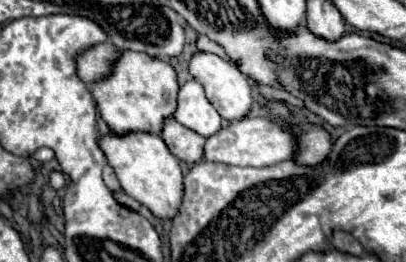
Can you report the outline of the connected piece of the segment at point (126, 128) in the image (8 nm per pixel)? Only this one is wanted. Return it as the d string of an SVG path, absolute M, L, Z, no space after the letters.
M123 51L121 59L115 63L113 73L91 85L93 97L97 99L97 109L109 129L123 137L129 133L153 133L161 135L163 125L173 117L177 109L177 75L173 67L165 61L149 57L145 53Z

